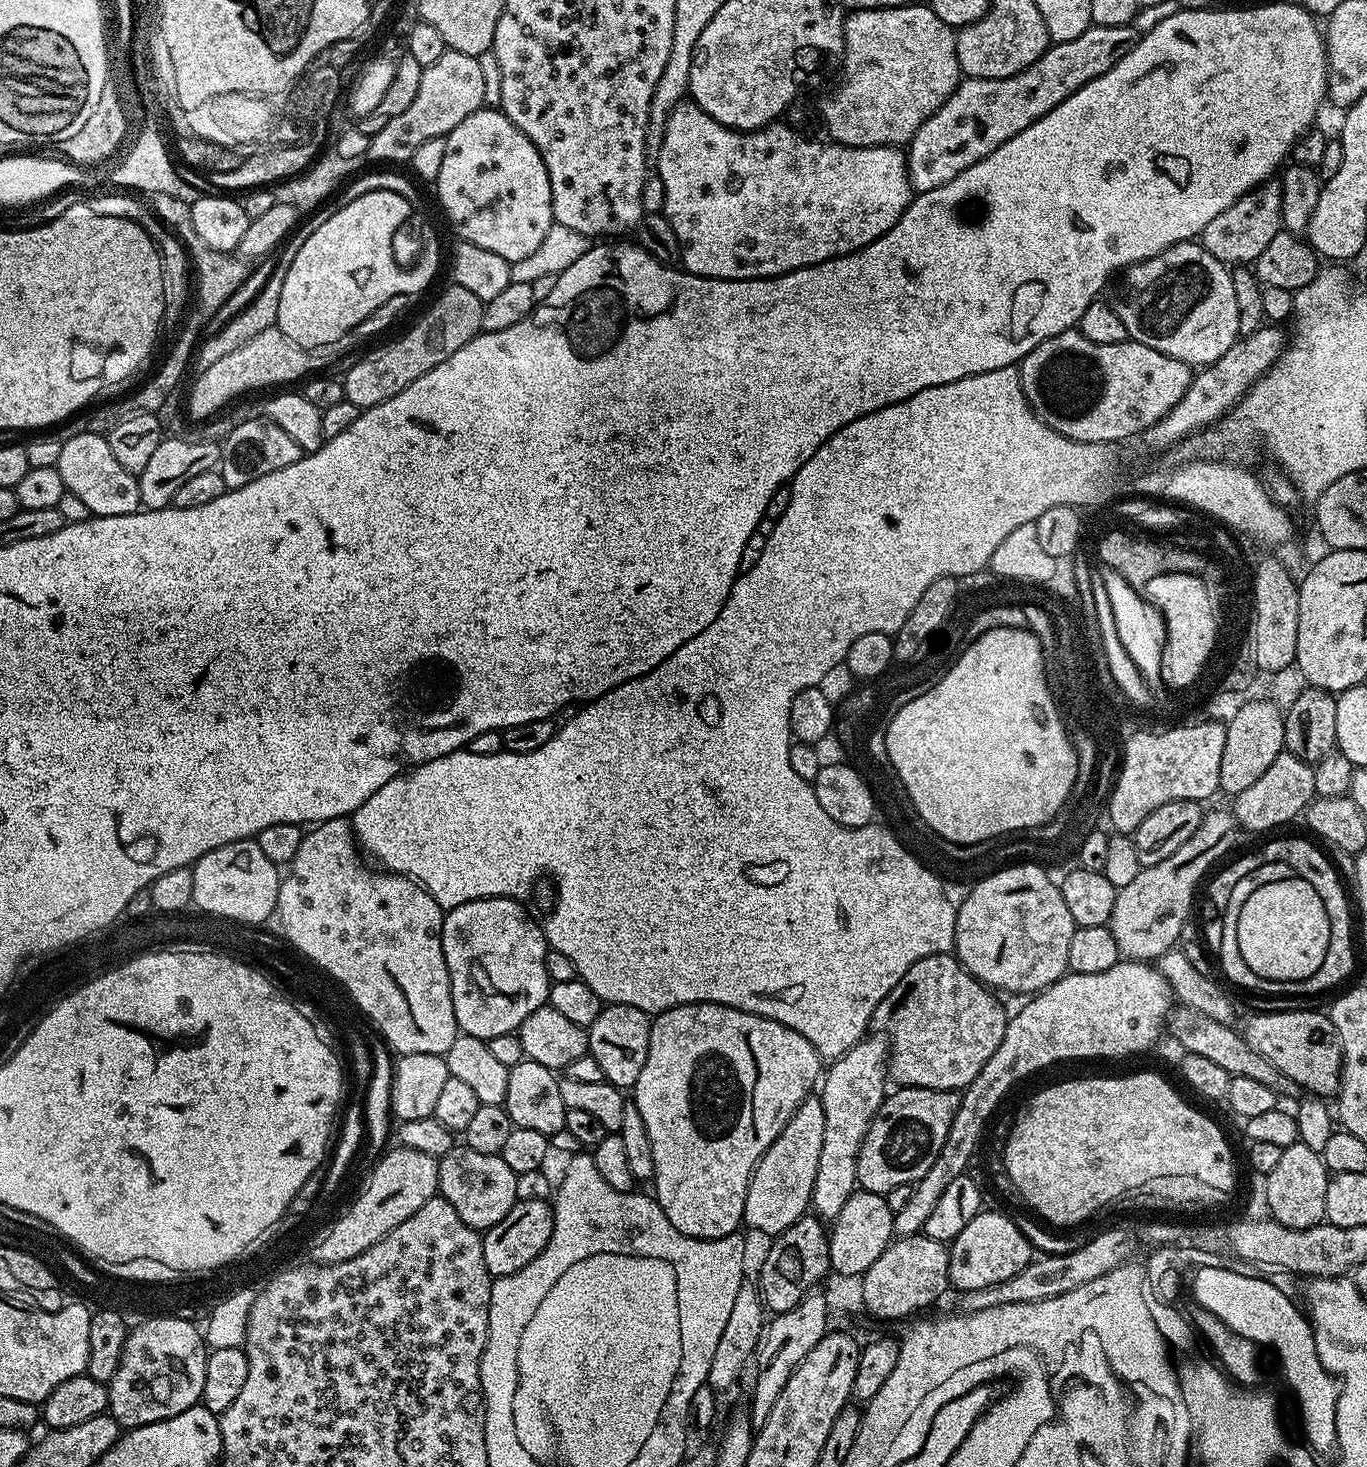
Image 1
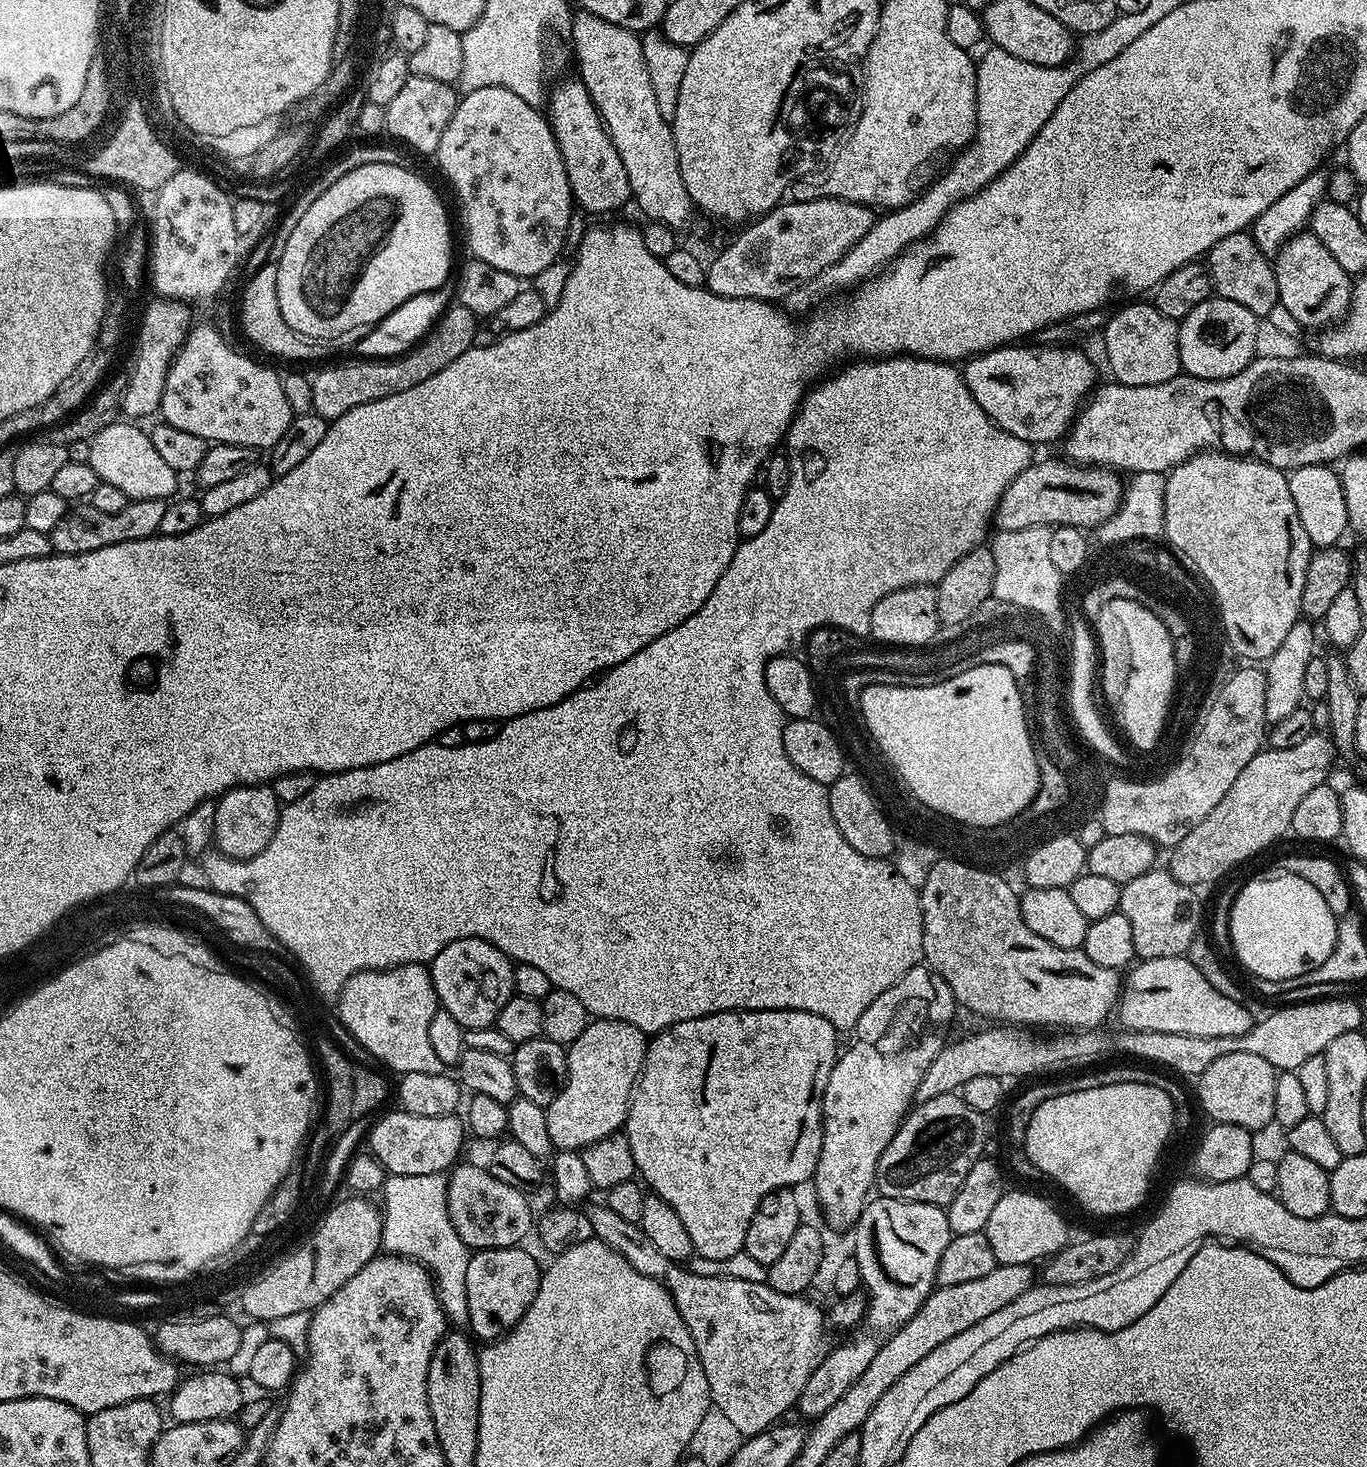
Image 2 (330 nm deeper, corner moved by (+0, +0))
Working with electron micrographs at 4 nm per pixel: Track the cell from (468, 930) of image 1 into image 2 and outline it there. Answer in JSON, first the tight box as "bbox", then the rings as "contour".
{"bbox":[430,938,513,1029],"contour":[[[462,938],[450,942],[430,962],[439,1007],[446,1009],[464,1029],[491,1028],[502,1006],[513,996],[513,961],[488,940]]]}

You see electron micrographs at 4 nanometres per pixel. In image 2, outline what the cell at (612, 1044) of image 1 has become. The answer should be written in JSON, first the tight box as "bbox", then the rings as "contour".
{"bbox":[546,1018,647,1150],"contour":[[[599,1018],[593,1019],[586,1026],[586,1030],[582,1030],[581,1036],[573,1044],[567,1045],[568,1079],[554,1098],[554,1102],[546,1109],[548,1114],[546,1126],[557,1149],[579,1150],[623,1129],[624,1121],[628,1118],[628,1103],[632,1101],[632,1089],[640,1078],[640,1071],[644,1065],[644,1052],[647,1048],[646,1034],[638,1030],[638,1026],[630,1026],[630,1022],[621,1020]]]}

